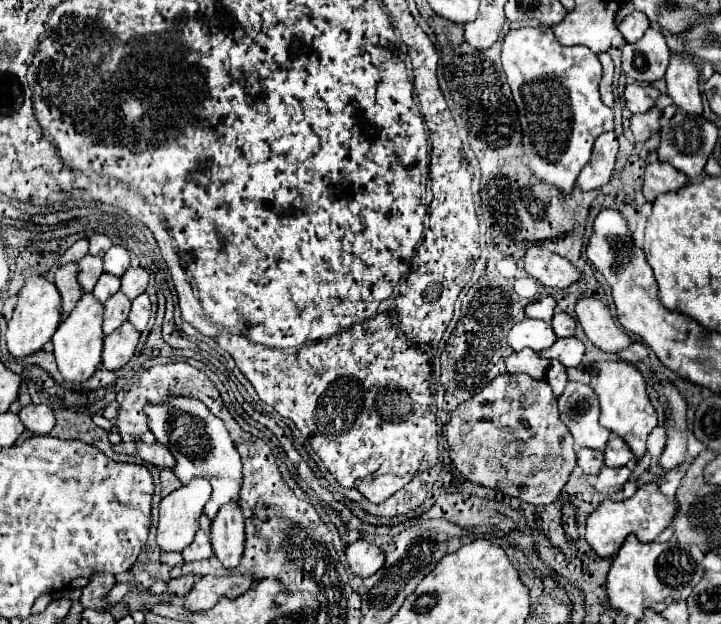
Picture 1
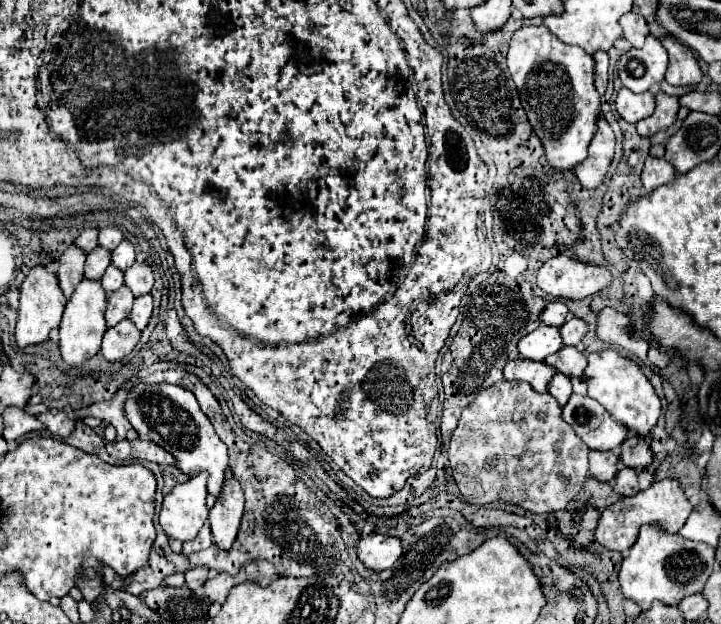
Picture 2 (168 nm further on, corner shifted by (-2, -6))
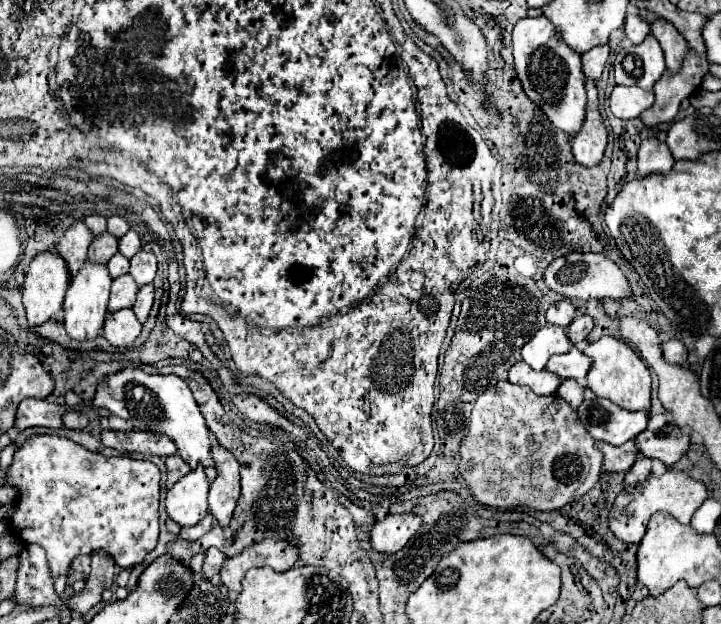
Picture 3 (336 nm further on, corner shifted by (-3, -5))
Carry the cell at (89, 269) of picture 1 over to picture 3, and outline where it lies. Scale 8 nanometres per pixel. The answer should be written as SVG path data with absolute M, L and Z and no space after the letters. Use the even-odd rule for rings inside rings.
M104 231L100 237L94 237L94 241L90 243L88 261L98 263L98 265L106 265L116 251L118 251L118 239L112 237L108 231Z

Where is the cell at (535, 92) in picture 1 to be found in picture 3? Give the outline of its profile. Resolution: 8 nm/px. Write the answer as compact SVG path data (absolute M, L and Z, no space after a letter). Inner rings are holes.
M524 17L512 31L514 67L524 93L544 111L554 129L574 137L586 119L586 77L582 73L582 55L568 49L554 25L542 17Z

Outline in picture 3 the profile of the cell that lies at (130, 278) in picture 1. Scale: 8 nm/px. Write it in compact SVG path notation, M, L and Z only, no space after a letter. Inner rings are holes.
M140 251L130 259L130 275L138 287L152 283L156 275L156 257L150 251Z

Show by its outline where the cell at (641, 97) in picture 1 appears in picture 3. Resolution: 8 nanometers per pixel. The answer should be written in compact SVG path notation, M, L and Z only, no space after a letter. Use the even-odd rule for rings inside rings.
M616 85L610 95L610 109L618 119L636 119L642 111L650 109L654 103L654 93L640 87Z

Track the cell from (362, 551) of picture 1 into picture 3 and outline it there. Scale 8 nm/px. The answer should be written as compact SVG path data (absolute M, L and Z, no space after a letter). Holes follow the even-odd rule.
M386 515L370 531L370 545L382 555L400 551L408 539L418 531L420 517L416 515Z

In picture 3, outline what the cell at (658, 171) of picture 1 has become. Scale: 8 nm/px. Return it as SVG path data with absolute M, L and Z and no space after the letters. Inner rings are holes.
M646 139L638 151L638 175L666 175L674 167L672 155L668 153L668 145L660 143L658 139Z

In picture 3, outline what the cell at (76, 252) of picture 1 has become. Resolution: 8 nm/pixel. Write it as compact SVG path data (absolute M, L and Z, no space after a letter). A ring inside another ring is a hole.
M90 215L84 219L84 223L92 235L100 235L106 231L106 217L102 217L102 215Z

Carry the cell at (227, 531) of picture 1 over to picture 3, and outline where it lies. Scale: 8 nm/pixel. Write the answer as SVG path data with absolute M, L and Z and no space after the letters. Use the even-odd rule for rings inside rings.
M218 443L212 445L212 457L216 461L218 477L210 485L208 505L218 525L228 527L240 499L240 473L238 473L240 465L234 459L234 455L228 453L224 447L220 447Z

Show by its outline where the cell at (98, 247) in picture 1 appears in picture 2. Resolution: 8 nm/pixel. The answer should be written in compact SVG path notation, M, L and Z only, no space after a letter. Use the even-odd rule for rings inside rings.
M107 226L99 232L99 246L107 250L115 250L121 240L123 240L123 232L117 226Z

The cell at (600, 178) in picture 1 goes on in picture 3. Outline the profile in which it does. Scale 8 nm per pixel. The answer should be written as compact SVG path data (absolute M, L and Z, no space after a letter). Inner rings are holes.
M586 81L586 91L588 91L588 113L586 121L580 129L580 135L576 135L572 143L572 153L576 157L576 163L584 167L596 167L602 163L604 149L608 145L608 129L604 125L604 119L598 109L598 91L594 81Z

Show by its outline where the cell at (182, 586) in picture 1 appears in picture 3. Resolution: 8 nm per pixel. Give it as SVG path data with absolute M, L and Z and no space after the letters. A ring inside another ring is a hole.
M208 549L208 551L206 551L204 565L202 565L202 577L204 577L204 579L212 579L212 577L220 571L224 559L226 559L224 553L220 553L218 549Z

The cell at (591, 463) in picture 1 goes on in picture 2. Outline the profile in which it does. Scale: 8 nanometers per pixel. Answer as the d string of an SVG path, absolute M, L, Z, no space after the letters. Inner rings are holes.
M591 450L589 452L589 472L593 478L601 482L611 482L619 470L619 452L609 450L609 452L599 452Z

